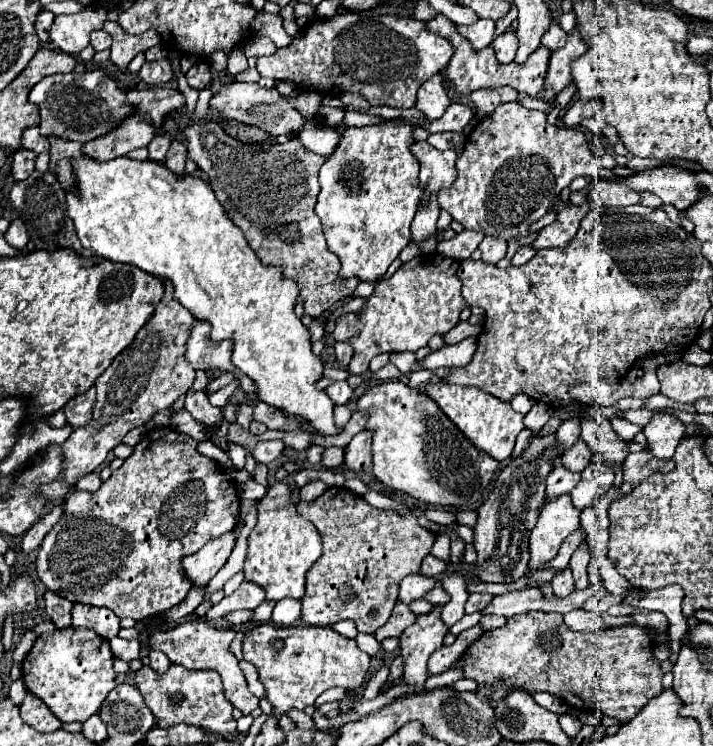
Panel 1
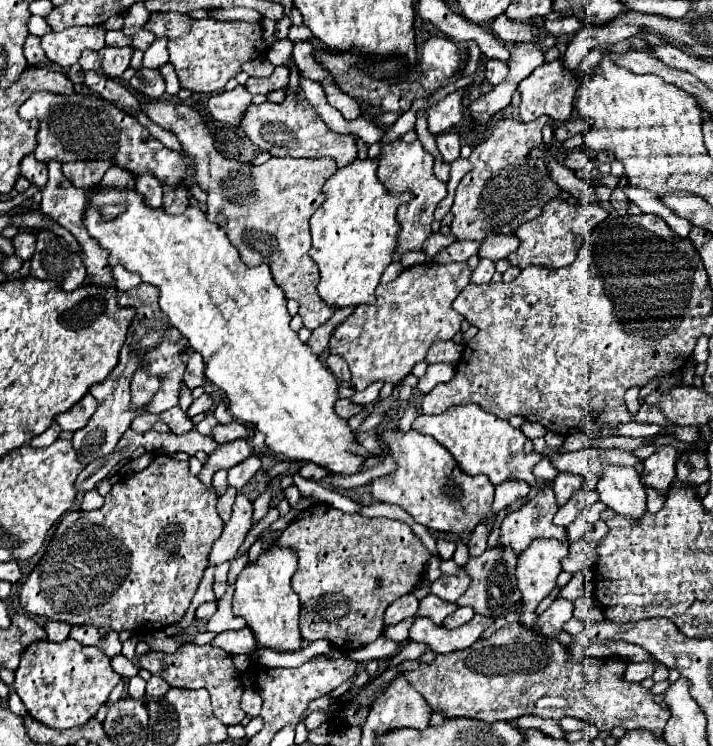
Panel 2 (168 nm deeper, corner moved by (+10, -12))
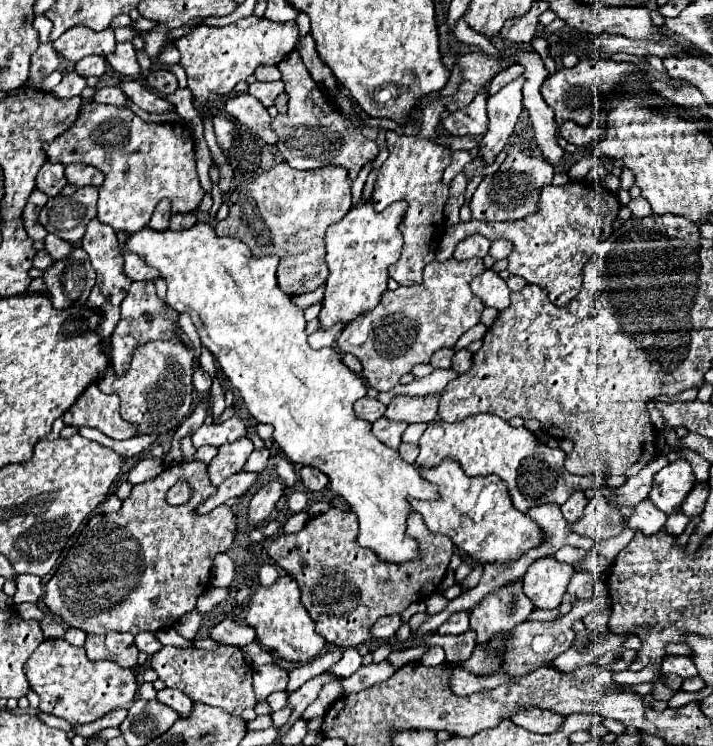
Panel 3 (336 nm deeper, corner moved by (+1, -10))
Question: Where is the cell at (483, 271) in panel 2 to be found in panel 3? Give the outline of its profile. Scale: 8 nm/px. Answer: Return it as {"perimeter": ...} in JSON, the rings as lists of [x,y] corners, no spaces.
{"perimeter":[[[485,270],[483,274],[479,274],[477,278],[473,278],[471,282],[471,290],[473,294],[477,294],[485,306],[493,306],[497,310],[509,306],[509,288],[505,284],[505,280],[495,272],[495,270]]]}

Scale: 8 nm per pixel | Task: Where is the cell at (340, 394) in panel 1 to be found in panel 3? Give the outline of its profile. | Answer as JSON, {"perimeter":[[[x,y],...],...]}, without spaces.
{"perimeter":[[[359,398],[355,402],[355,416],[357,418],[363,418],[367,422],[375,422],[377,418],[381,418],[385,414],[385,404],[381,404],[379,400],[373,400],[373,398]]]}

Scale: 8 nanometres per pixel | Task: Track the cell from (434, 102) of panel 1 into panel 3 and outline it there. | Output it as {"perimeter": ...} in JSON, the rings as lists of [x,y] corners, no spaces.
{"perimeter":[[[481,88],[473,102],[453,114],[449,114],[441,124],[451,136],[481,136],[487,130],[487,112],[485,112],[487,94]]]}

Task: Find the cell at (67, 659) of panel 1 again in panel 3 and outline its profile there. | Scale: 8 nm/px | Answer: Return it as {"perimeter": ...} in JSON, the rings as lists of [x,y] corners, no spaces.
{"perimeter":[[[43,640],[25,662],[25,674],[31,688],[39,694],[39,710],[67,720],[71,726],[95,722],[117,708],[127,708],[137,694],[133,670],[121,668],[113,660],[89,660],[85,648],[71,646],[65,640]]]}

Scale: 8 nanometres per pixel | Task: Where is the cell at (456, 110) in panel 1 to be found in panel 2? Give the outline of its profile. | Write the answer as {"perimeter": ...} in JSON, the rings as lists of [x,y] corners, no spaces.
{"perimeter":[[[454,132],[440,134],[440,136],[436,136],[436,144],[438,144],[438,150],[442,154],[442,160],[448,162],[448,164],[454,162],[460,156],[460,140],[458,140],[458,134],[454,134]]]}

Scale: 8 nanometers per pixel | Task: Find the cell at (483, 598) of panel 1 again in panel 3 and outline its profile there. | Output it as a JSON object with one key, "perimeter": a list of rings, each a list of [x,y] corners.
{"perimeter":[[[461,610],[461,612],[455,612],[449,616],[447,622],[443,622],[437,632],[439,634],[463,634],[469,630],[469,618],[471,618],[471,612],[467,610]]]}

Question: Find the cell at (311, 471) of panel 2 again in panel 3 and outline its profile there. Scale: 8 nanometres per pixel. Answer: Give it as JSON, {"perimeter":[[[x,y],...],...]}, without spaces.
{"perimeter":[[[303,466],[301,468],[301,480],[307,486],[307,490],[311,490],[311,492],[323,490],[329,484],[329,478],[321,470],[317,470],[313,466]]]}

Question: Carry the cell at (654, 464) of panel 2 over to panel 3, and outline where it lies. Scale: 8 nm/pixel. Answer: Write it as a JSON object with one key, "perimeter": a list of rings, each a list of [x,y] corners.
{"perimeter":[[[679,458],[675,462],[669,462],[663,470],[655,474],[649,498],[659,510],[671,514],[681,508],[681,502],[685,500],[685,494],[689,494],[689,490],[693,488],[693,482],[695,476],[689,462],[685,458]]]}

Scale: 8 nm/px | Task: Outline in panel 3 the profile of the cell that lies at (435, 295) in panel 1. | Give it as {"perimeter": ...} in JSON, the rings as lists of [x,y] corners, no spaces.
{"perimeter":[[[449,258],[445,262],[429,262],[423,270],[423,282],[413,284],[413,286],[399,286],[397,290],[387,290],[381,298],[381,302],[365,312],[359,314],[355,320],[351,320],[341,336],[337,338],[337,348],[341,352],[349,352],[353,356],[357,356],[363,364],[363,376],[367,378],[367,384],[371,388],[375,388],[377,392],[387,392],[391,390],[399,378],[407,372],[413,370],[415,364],[425,364],[429,362],[429,358],[433,356],[435,350],[439,348],[451,348],[457,344],[457,340],[475,324],[479,324],[481,320],[481,312],[483,312],[483,302],[481,298],[477,298],[471,292],[471,280],[481,274],[485,270],[483,260],[481,258],[469,258],[469,260],[455,260]]]}

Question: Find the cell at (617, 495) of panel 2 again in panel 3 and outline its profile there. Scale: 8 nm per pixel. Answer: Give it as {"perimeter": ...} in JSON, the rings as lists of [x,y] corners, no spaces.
{"perimeter":[[[645,498],[641,500],[641,504],[633,506],[633,514],[627,524],[631,530],[641,530],[643,534],[655,534],[665,526],[665,520],[667,520],[665,512],[657,510],[657,506],[653,506],[649,498]]]}

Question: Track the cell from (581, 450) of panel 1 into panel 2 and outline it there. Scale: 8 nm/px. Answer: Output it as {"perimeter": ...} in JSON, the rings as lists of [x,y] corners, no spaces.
{"perimeter":[[[558,474],[554,478],[554,494],[556,494],[556,502],[558,506],[564,506],[568,502],[568,498],[582,488],[582,478],[576,474]]]}

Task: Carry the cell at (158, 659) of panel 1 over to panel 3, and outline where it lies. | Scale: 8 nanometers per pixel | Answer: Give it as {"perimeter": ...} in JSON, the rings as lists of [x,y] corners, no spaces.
{"perimeter":[[[163,688],[163,690],[159,690],[157,692],[157,700],[163,702],[163,704],[167,704],[167,706],[171,706],[171,708],[175,708],[181,716],[189,714],[191,704],[193,704],[185,694],[181,694],[181,690],[175,690],[175,688]]]}

